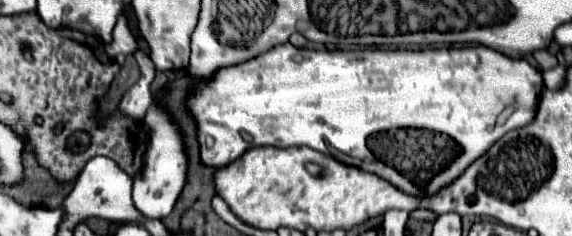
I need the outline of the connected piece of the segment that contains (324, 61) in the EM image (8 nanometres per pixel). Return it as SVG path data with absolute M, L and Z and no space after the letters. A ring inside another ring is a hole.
M290 42L274 46L266 54L260 54L252 58L250 62L242 62L242 66L230 66L230 68L220 68L208 82L200 82L188 100L188 108L192 110L196 122L198 122L198 142L200 142L200 156L206 166L228 166L236 158L240 158L246 150L252 146L308 146L312 150L318 150L324 154L324 140L328 146L332 146L338 152L338 158L352 160L350 164L358 166L360 170L374 172L380 178L388 180L392 186L398 186L398 190L422 198L422 196L434 196L438 190L444 190L474 162L474 158L480 158L510 130L528 126L534 120L536 106L538 106L538 96L540 90L544 88L542 82L542 72L532 66L526 60L516 60L510 58L494 48L488 46L468 46L468 48L438 48L438 50L354 50L354 52L342 52L342 50L306 50L306 48L296 48Z

